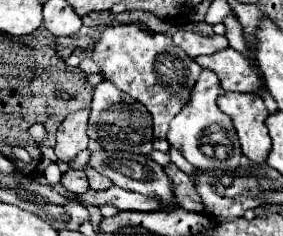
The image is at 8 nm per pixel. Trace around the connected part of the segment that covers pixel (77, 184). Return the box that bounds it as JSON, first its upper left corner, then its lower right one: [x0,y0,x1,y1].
[62,170,88,194]

